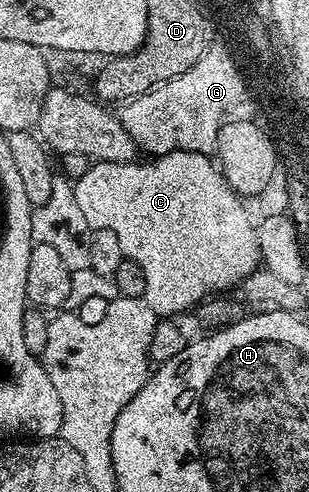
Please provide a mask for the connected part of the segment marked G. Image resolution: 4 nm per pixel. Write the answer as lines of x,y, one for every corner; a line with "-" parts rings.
212,45
207,52
193,65
193,69
185,69
172,79
158,83
152,91
139,95
136,99
126,100
118,108
117,114
125,133
135,143
140,152
148,151
148,156
158,157
174,151
196,151
202,155
211,155
217,145
217,137
223,124
232,119
251,119
253,113
252,93
248,80
244,78
234,57
226,46

